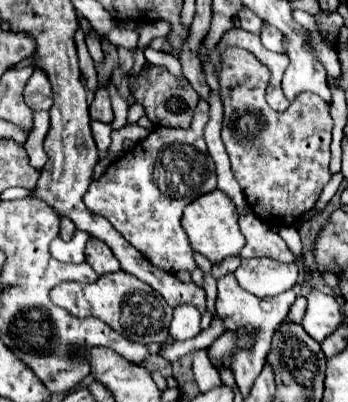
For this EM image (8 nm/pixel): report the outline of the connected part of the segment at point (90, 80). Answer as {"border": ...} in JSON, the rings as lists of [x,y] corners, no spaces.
{"border":[[[79,28],[77,34],[75,34],[75,44],[77,44],[77,52],[79,52],[79,64],[81,64],[81,72],[83,72],[83,78],[85,78],[85,86],[95,92],[97,90],[97,70],[95,70],[95,64],[87,52],[87,46],[85,46],[85,32]]]}

